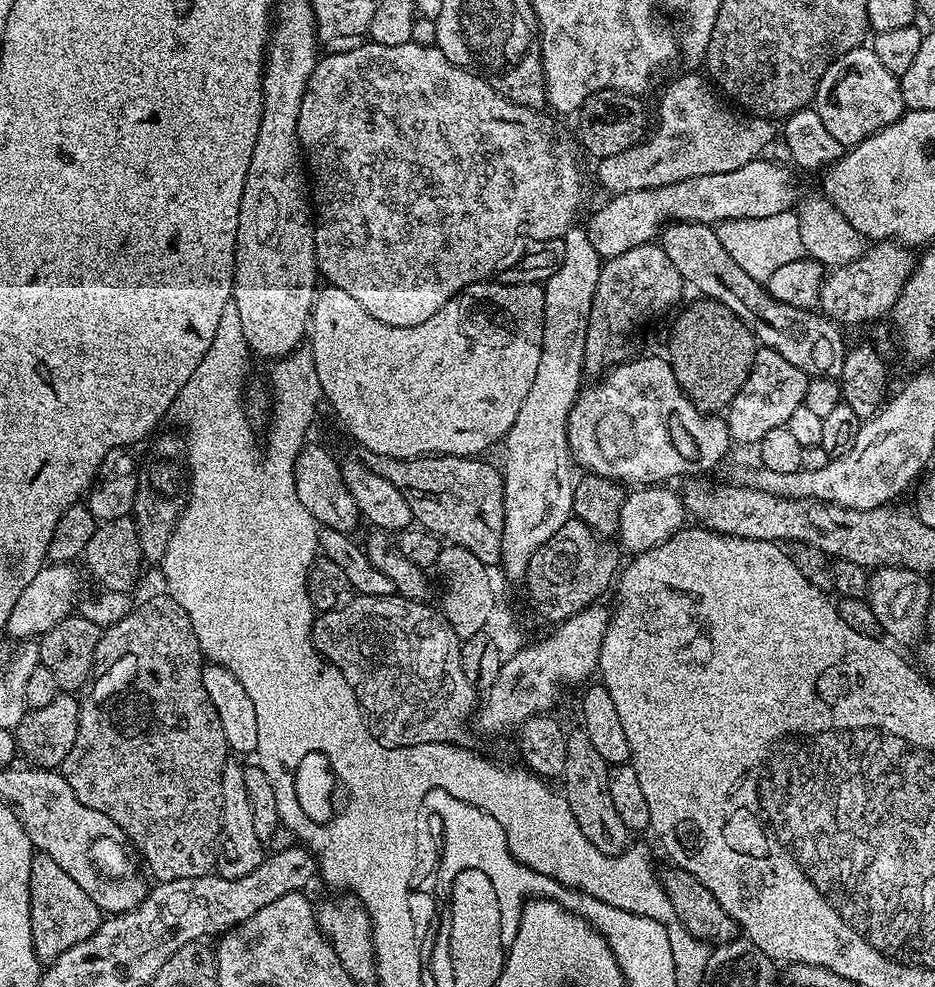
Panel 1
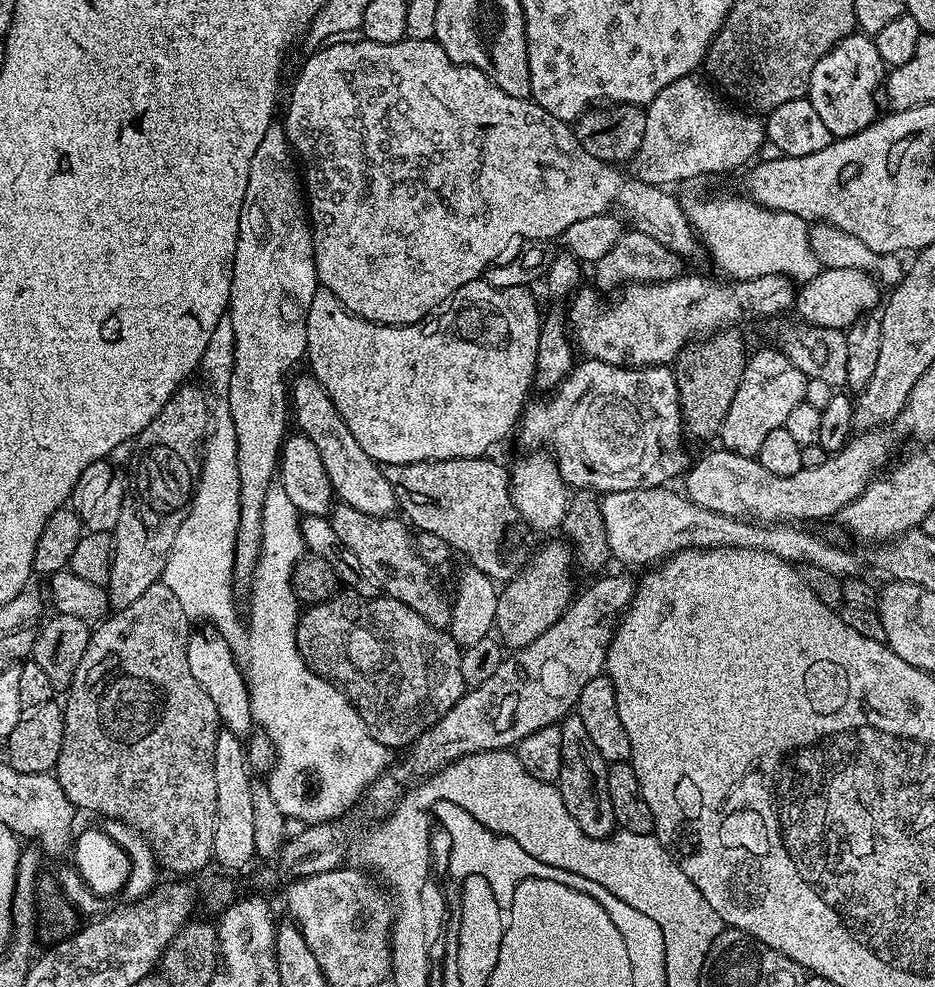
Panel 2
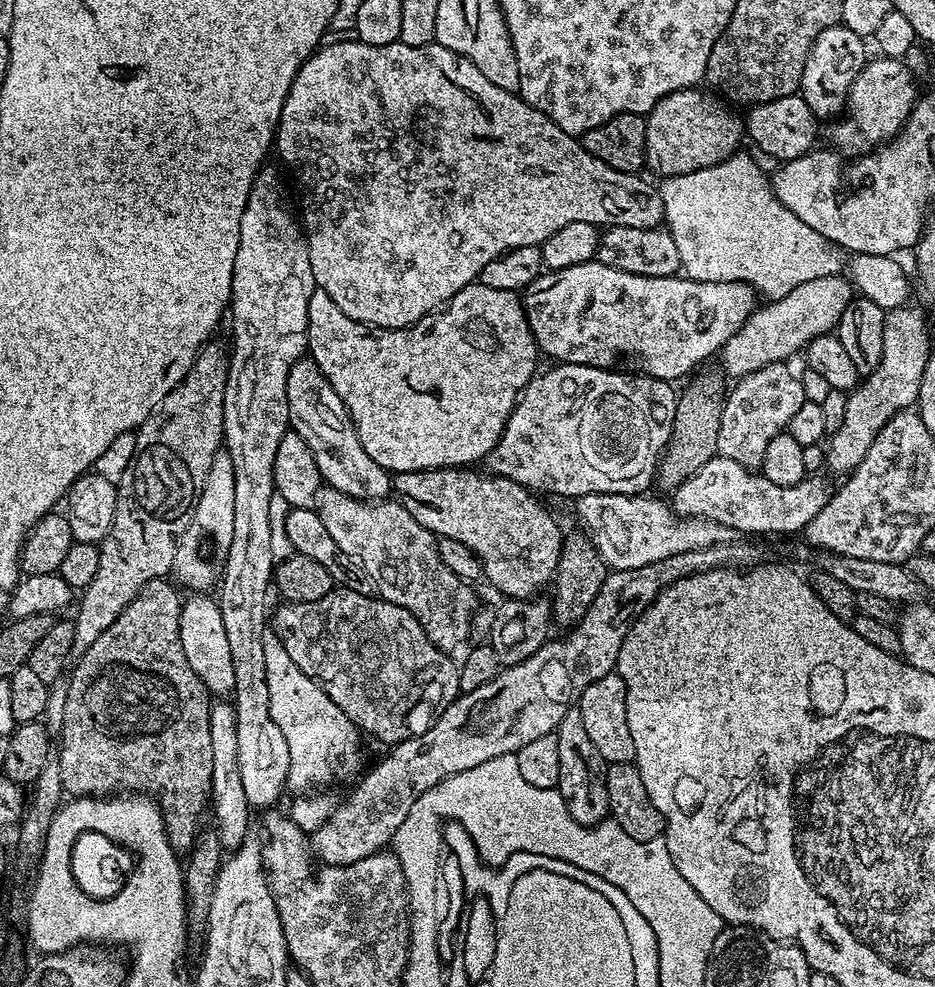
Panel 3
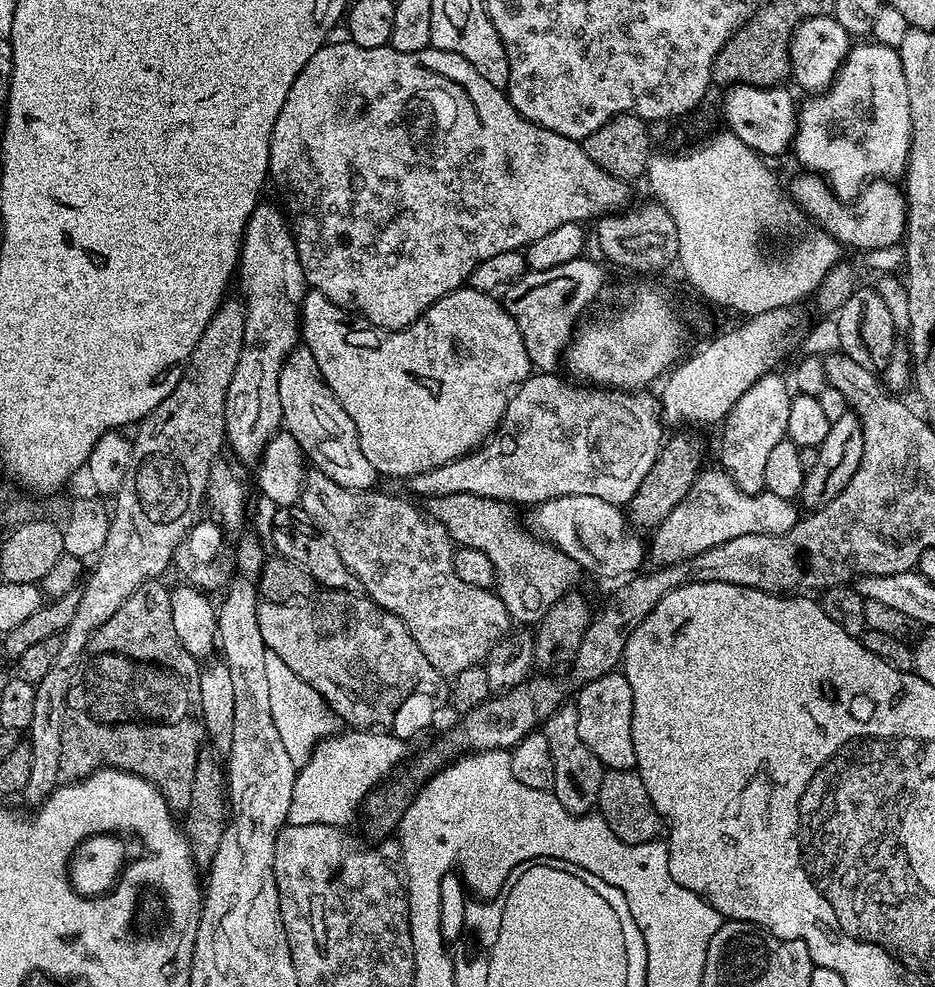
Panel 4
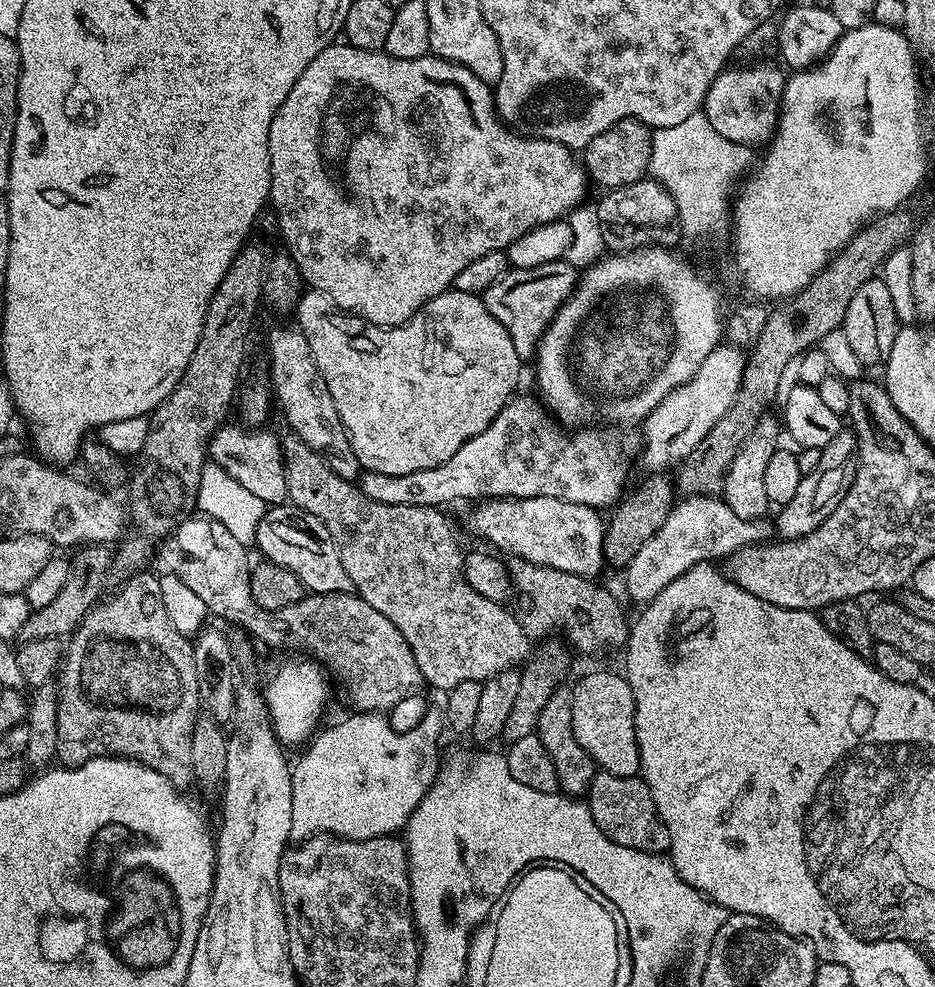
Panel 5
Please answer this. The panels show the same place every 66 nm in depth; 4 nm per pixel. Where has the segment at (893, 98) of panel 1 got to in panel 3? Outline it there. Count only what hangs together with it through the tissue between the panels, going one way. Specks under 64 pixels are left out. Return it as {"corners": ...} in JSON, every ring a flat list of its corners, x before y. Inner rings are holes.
{"corners":[[842,23,822,30,822,34,814,38,802,70,799,95,803,96,806,106,810,106,810,110,817,118,836,118,845,111,852,83,856,81,856,75,864,69,866,63,864,44,865,37,854,34,854,30,850,30]]}

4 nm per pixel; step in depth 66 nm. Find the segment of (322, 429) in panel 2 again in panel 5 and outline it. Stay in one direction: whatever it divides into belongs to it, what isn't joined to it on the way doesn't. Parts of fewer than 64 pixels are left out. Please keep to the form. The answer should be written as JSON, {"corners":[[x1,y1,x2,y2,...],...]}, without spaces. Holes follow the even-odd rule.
{"corners":[[299,327,272,328,268,332,268,364,272,367,270,388,274,393,275,403,284,411,291,431,303,444,310,446,323,456,334,474,343,480,355,481,362,469,354,450,348,441,346,430,338,418,334,398,326,390,326,382,314,362,310,342,306,342]]}

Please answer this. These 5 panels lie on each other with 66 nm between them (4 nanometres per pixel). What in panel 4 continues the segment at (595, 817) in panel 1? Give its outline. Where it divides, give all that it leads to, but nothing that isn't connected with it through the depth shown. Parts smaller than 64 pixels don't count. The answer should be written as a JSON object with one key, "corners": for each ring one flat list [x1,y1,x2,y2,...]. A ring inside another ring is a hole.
{"corners":[[561,703,554,714,544,721,542,731,546,742,550,742,550,758,554,758,554,786,550,789,552,795,558,798,558,802,562,802,562,806,566,806,566,810,570,810,570,814,589,815,598,805,598,790,602,790,602,778,606,769,602,762,598,762,598,758,594,758,590,746,586,746,578,734,578,710,575,703]]}

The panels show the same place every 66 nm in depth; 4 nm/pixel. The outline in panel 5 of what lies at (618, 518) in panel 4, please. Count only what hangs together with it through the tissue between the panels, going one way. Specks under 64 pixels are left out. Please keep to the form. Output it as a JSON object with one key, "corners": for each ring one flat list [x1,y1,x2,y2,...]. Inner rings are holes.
{"corners":[[485,498,475,505,468,524,484,540,512,558,529,560,554,570,566,570,596,578,606,568,604,532,606,520,597,509,558,498]]}

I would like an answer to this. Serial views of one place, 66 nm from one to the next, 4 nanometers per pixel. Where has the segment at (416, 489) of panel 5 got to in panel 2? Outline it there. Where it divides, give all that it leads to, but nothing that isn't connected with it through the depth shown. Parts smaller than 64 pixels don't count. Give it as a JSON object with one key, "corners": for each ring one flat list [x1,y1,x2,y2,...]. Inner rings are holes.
{"corners":[[584,358,579,361,565,378,549,395,545,404,536,404,527,409,519,419,519,425,523,428,526,435,536,444,545,444,543,446,556,461,557,468,561,472,562,478,566,484,576,490,595,490,597,493,621,492,622,490,638,490,639,488,659,488,672,482,676,475,687,473,690,467,688,452,684,449,684,440,686,433,680,415,680,395,673,369,668,366,653,366,650,368,633,368,625,366,619,368,613,364,600,364,598,368,597,361,591,358],[596,368,600,370,600,425,596,425]]}

